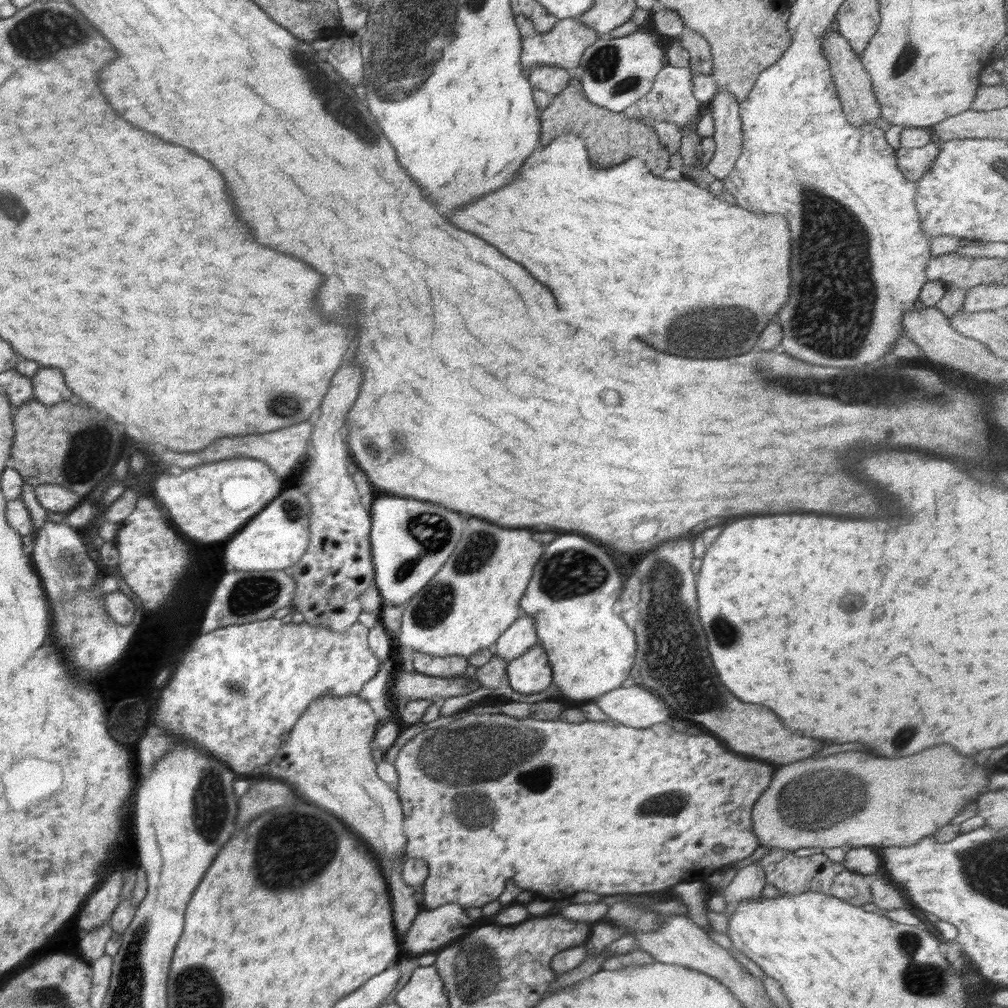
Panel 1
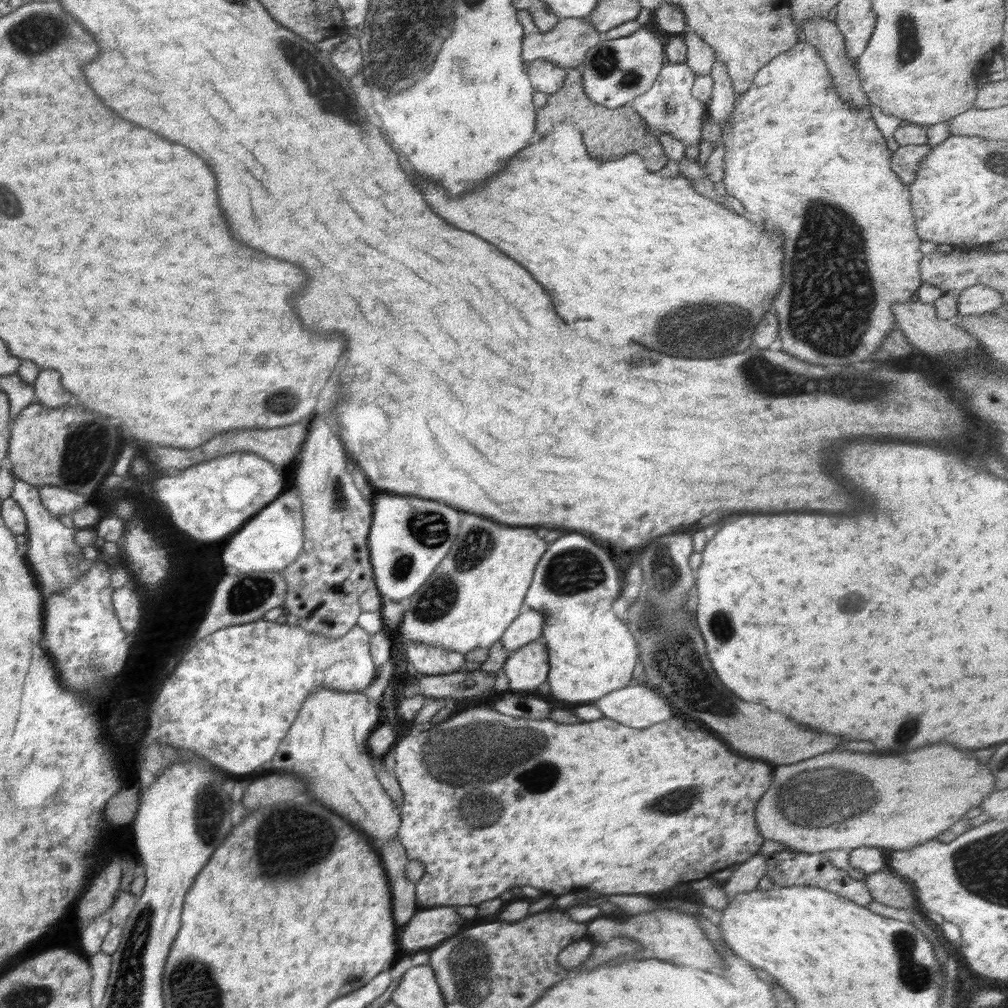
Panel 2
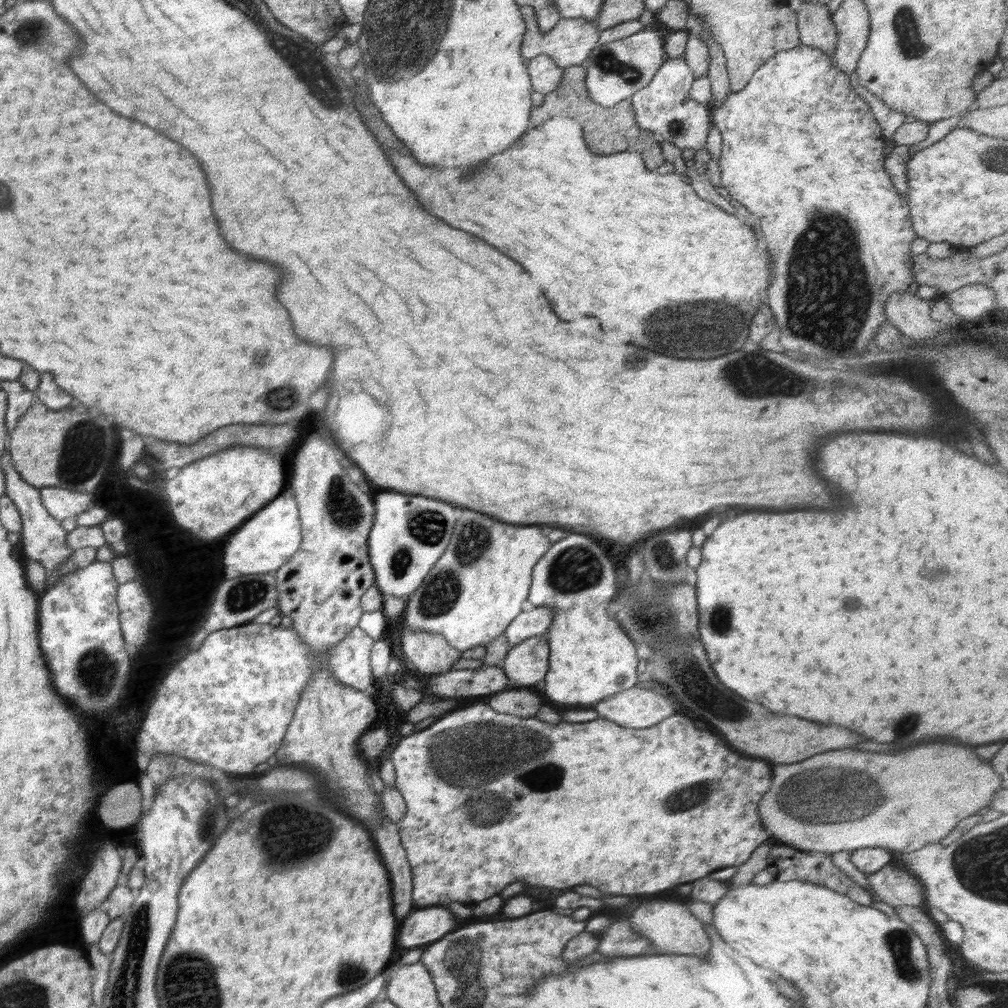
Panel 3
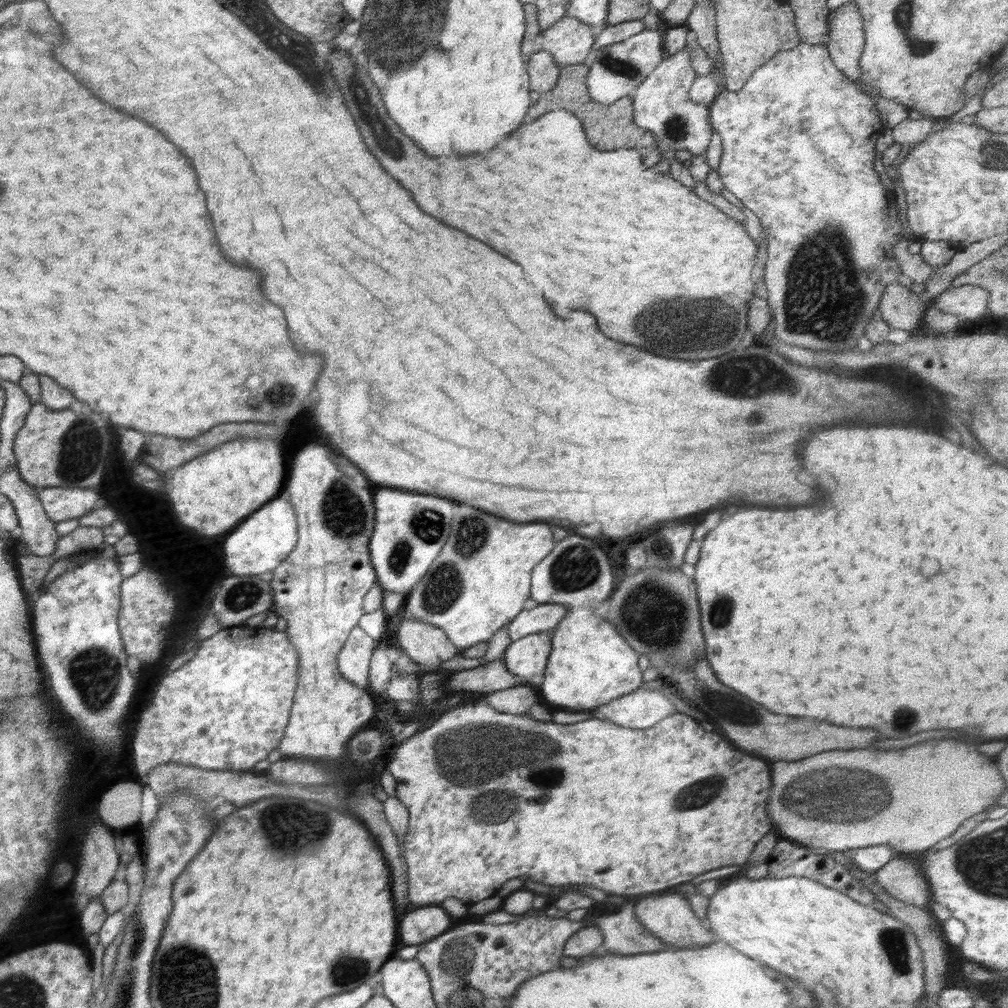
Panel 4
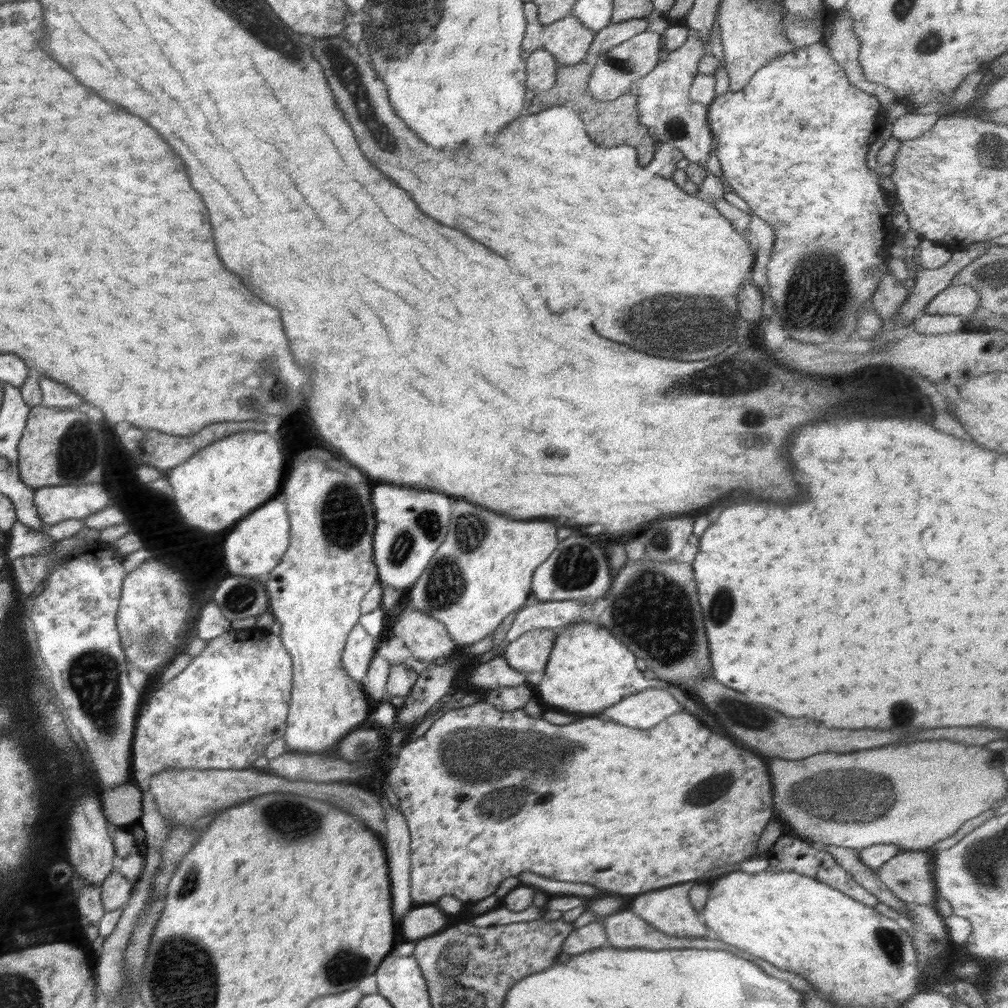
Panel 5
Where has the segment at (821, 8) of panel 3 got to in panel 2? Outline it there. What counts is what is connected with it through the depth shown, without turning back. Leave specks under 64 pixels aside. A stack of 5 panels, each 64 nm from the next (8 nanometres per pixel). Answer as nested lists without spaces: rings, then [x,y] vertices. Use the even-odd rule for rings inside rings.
[[[832,17],[826,19],[807,19],[800,29],[802,29],[800,40],[814,46],[822,57],[822,60],[826,63],[827,70],[832,75],[833,86],[840,98],[842,98],[842,102],[850,110],[854,110],[854,112],[860,110],[862,114],[869,113],[870,99],[862,91],[862,78],[856,66],[857,61],[852,59],[852,57],[848,57],[846,40],[844,40],[844,36],[837,30],[837,26],[834,24]]]

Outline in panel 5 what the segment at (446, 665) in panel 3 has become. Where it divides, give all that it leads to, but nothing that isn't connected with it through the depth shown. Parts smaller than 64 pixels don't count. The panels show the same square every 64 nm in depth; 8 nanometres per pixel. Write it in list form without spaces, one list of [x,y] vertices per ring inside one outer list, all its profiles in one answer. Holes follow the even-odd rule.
[[[406,606],[400,612],[393,633],[402,638],[411,656],[421,661],[447,658],[458,649],[446,628],[428,614]]]

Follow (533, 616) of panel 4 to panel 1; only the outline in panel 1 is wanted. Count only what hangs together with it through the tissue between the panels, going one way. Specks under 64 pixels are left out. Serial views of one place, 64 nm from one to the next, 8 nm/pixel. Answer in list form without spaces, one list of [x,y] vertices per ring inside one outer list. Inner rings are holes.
[[[521,614],[495,642],[492,649],[496,656],[508,663],[520,658],[528,648],[536,646],[538,636],[533,626],[533,619]]]

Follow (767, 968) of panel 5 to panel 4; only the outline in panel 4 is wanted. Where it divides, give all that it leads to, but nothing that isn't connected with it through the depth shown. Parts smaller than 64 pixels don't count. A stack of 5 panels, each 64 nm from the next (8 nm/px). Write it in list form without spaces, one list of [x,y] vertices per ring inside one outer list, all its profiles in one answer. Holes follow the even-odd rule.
[[[626,902],[626,910],[616,914],[598,915],[586,914],[584,926],[590,921],[596,922],[596,926],[604,936],[604,943],[600,951],[610,954],[638,954],[664,950],[664,942],[660,938],[652,936],[644,926],[636,920],[634,902]]]

